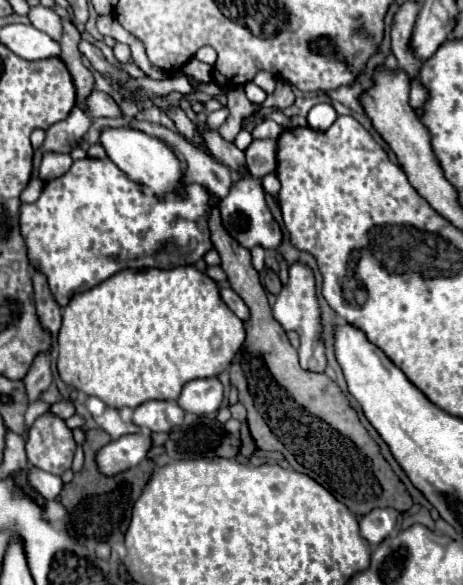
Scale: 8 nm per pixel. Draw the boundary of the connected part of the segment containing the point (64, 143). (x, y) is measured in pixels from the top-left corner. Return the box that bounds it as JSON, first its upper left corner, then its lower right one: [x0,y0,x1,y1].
[34,108,92,166]

